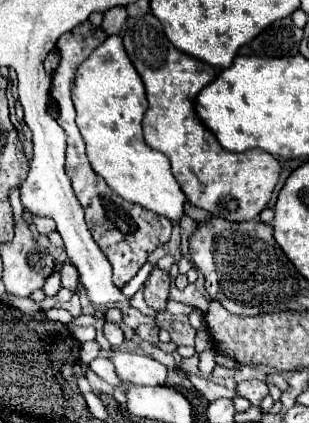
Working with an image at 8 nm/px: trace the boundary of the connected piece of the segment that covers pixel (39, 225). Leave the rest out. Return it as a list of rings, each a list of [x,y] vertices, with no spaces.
[[[32,216],[32,220],[34,220],[34,226],[36,226],[36,230],[38,230],[40,234],[50,234],[50,232],[56,228],[56,224],[52,222],[52,218],[40,218],[40,216]]]

